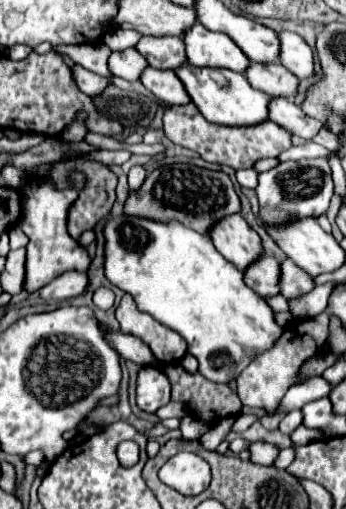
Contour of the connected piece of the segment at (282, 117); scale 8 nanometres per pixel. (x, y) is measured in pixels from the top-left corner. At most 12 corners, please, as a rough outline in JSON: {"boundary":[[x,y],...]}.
{"boundary":[[272,98],[270,118],[292,136],[312,140],[322,124],[292,100]]}

